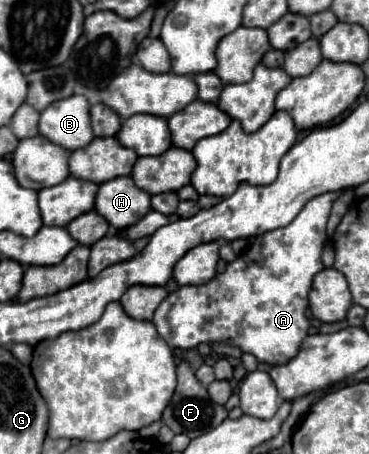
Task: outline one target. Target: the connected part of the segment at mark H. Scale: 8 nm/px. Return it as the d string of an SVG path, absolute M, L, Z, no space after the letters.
M116 177L98 187L94 209L116 229L126 229L150 211L150 195L138 189L132 177Z

